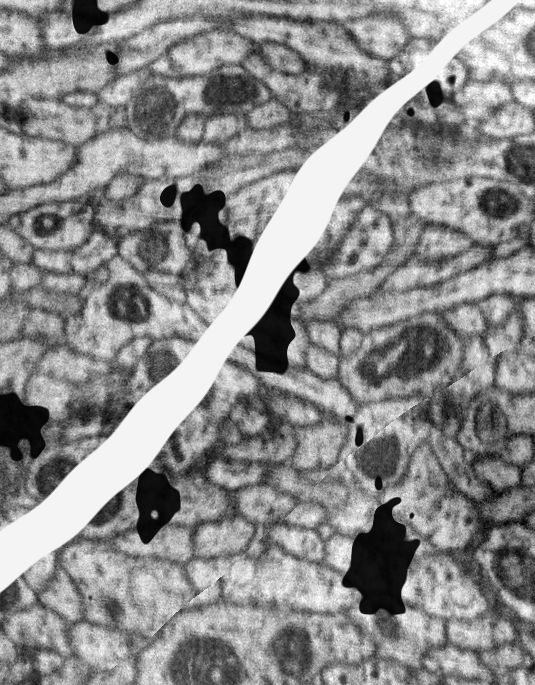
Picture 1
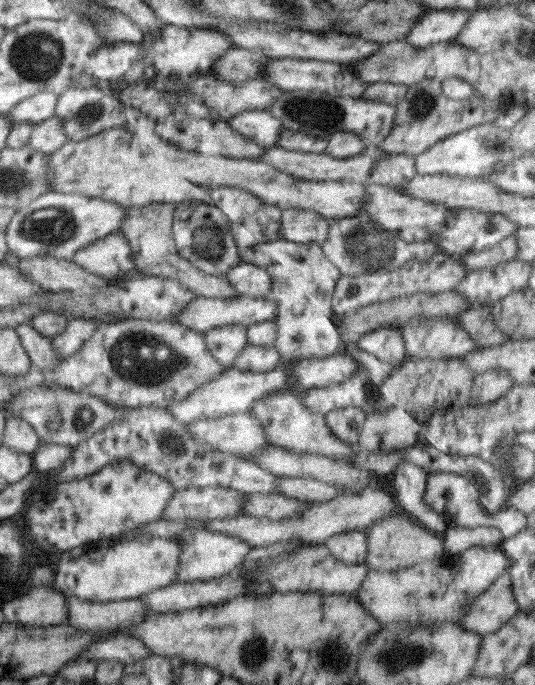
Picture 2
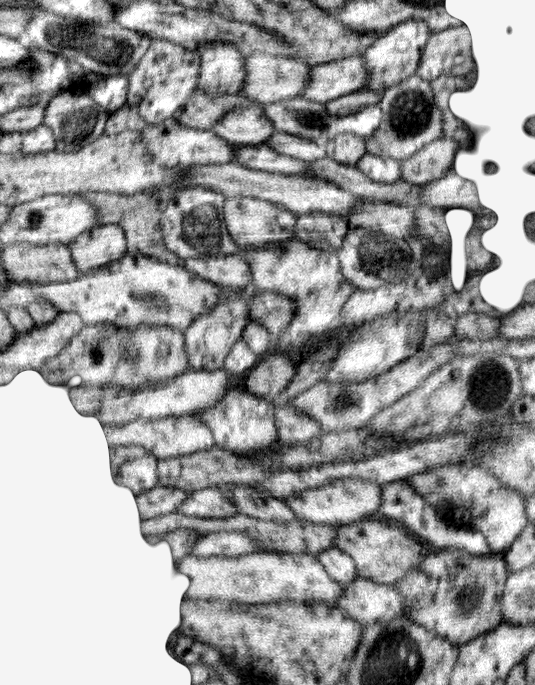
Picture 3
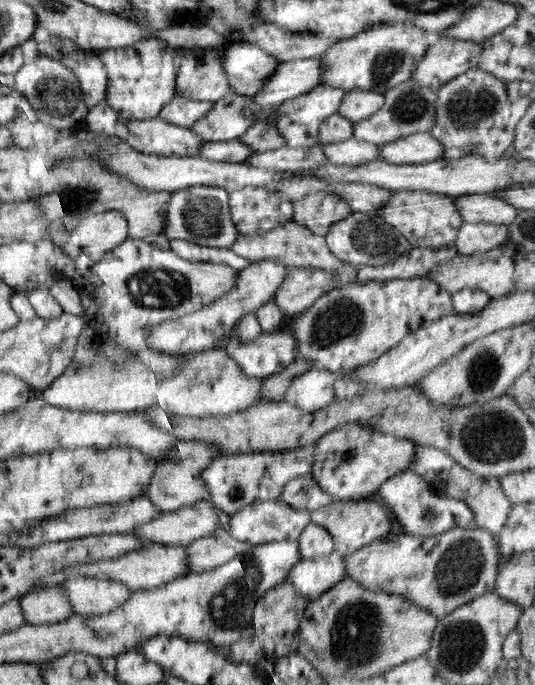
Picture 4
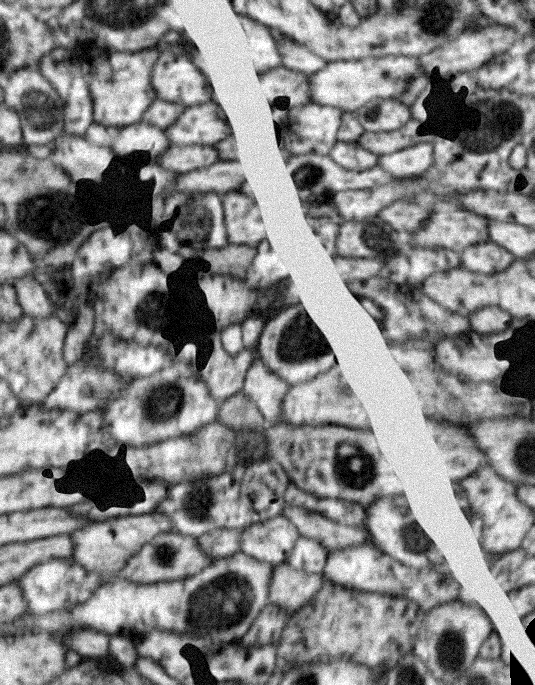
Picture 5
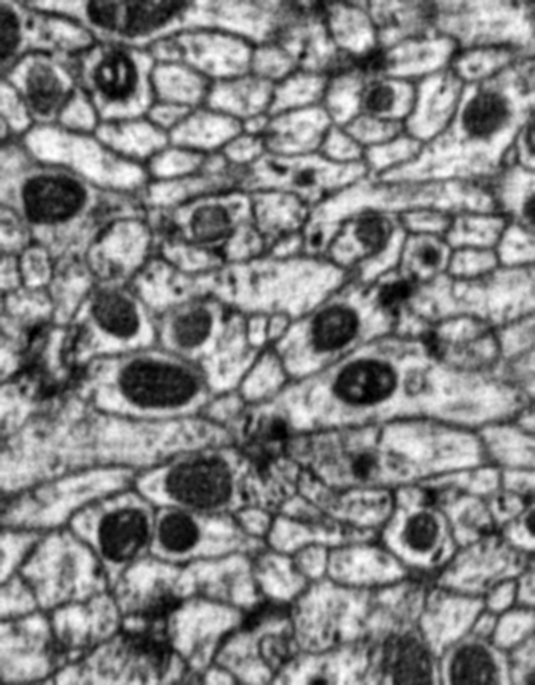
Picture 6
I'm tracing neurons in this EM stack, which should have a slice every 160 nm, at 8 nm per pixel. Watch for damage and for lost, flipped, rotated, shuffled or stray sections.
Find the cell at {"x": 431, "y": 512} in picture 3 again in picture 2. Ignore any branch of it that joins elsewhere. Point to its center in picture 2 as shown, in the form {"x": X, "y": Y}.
{"x": 409, "y": 482}

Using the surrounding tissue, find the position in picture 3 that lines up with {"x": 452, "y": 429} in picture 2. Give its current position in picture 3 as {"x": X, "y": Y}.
{"x": 478, "y": 435}

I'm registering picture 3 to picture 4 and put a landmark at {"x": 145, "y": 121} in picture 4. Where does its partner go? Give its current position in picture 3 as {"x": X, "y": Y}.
{"x": 151, "y": 129}

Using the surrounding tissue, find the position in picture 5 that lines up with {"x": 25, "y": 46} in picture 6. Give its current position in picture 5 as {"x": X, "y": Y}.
{"x": 14, "y": 59}

